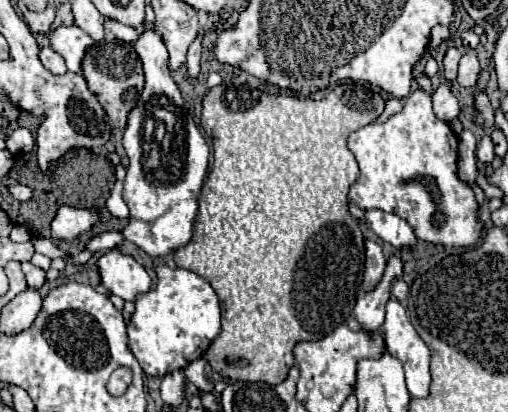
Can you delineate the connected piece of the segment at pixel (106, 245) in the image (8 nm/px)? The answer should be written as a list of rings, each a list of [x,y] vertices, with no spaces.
[[[103,232],[103,234],[95,236],[95,238],[91,238],[87,242],[85,250],[89,250],[89,252],[107,252],[111,248],[121,246],[121,242],[123,242],[121,232]]]

